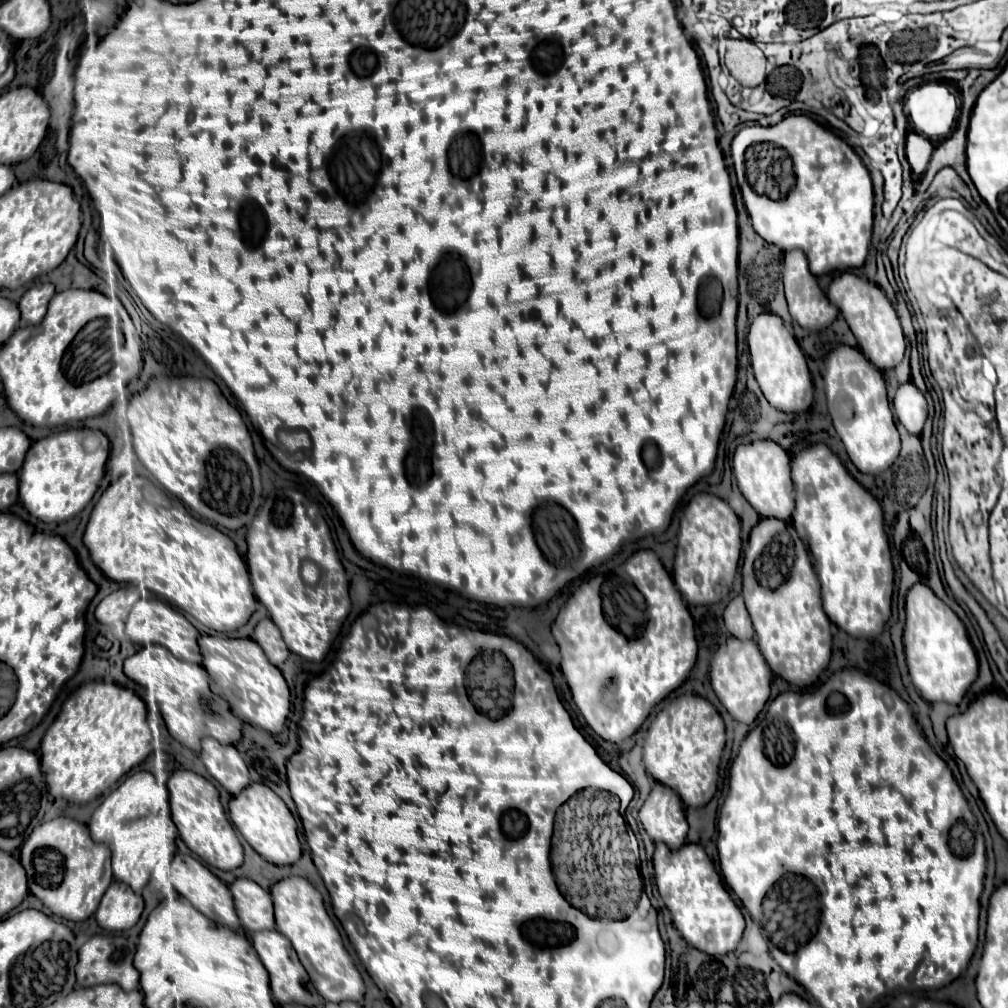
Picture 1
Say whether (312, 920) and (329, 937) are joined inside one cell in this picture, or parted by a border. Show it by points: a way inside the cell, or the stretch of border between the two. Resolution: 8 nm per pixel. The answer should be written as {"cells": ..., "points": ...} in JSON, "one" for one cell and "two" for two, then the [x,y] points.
{"cells":"one","points":[[315,934]]}

